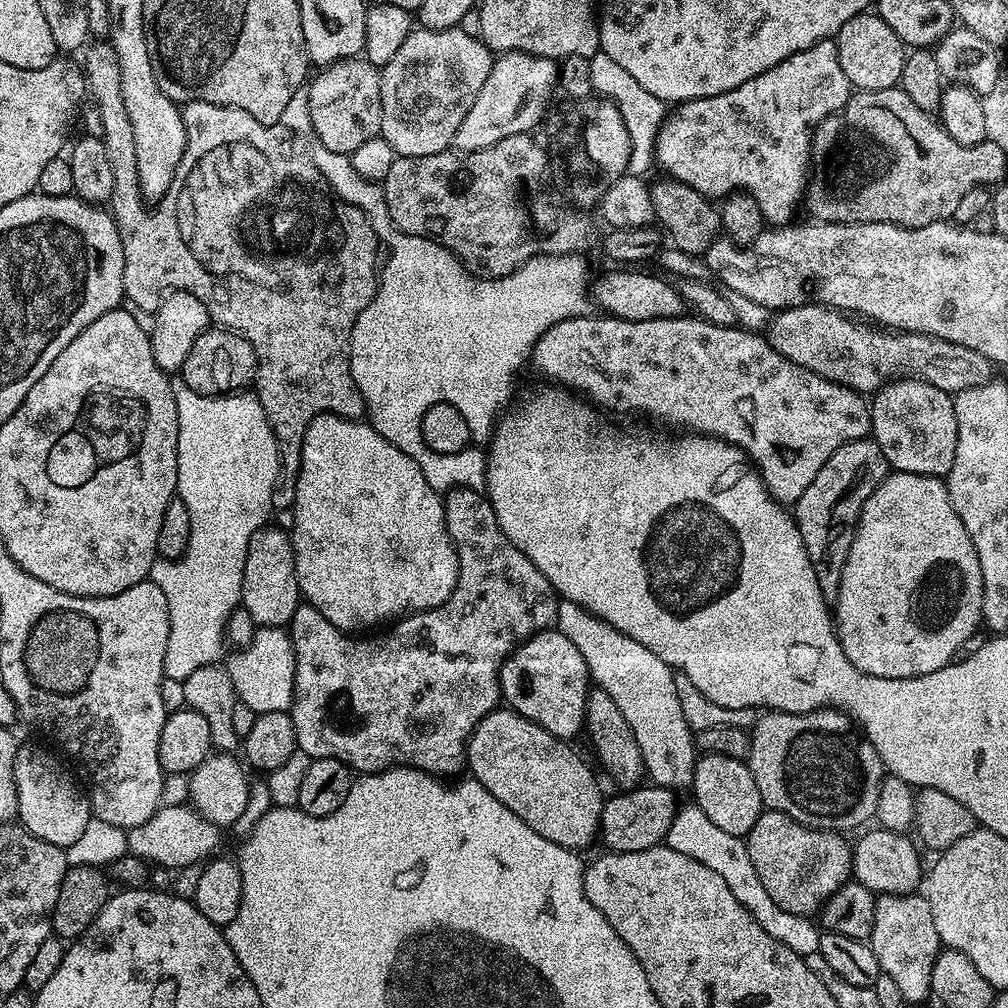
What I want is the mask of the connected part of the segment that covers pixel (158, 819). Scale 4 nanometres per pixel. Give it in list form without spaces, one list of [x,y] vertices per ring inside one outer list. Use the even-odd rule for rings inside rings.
[[[187,803],[167,804],[157,808],[149,820],[142,822],[142,826],[127,829],[129,853],[153,865],[161,864],[164,868],[175,870],[188,870],[199,860],[207,861],[216,852],[218,828]]]

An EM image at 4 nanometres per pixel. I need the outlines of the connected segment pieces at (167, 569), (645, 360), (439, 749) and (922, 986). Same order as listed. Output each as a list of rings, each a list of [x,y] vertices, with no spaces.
[[[182,382],[177,383],[172,389],[174,402],[178,406],[178,482],[176,491],[178,497],[188,507],[190,518],[189,542],[184,553],[179,559],[171,562],[160,562],[153,567],[150,579],[166,594],[166,606],[170,614],[170,638],[166,642],[166,654],[164,655],[164,674],[169,681],[183,681],[188,675],[199,667],[215,665],[220,659],[219,656],[226,647],[225,628],[228,617],[232,612],[241,607],[240,595],[242,594],[242,570],[246,566],[246,550],[250,546],[250,538],[258,529],[265,527],[269,523],[268,512],[273,511],[272,491],[276,485],[276,479],[280,476],[280,443],[277,442],[272,428],[266,418],[266,410],[262,410],[262,402],[251,391],[241,390],[235,394],[226,396],[203,396],[194,390],[190,390]]]
[[[589,314],[570,318],[566,322],[558,322],[554,326],[550,326],[550,330],[546,330],[538,338],[530,353],[530,364],[533,364],[548,379],[545,381],[555,382],[576,394],[585,392],[586,395],[592,396],[588,398],[597,409],[609,408],[612,412],[645,412],[646,415],[653,416],[654,419],[661,420],[664,424],[685,424],[688,427],[685,429],[691,430],[693,433],[701,436],[714,436],[718,440],[724,440],[736,448],[741,448],[743,452],[748,453],[751,463],[763,478],[768,493],[785,506],[795,505],[802,490],[806,490],[806,486],[810,486],[810,482],[814,482],[814,474],[818,474],[818,470],[822,470],[826,458],[830,458],[830,454],[834,454],[834,450],[838,450],[846,442],[863,440],[872,431],[872,409],[869,401],[860,393],[855,392],[854,389],[844,388],[834,381],[828,381],[810,370],[788,361],[778,350],[771,347],[763,335],[757,334],[755,331],[739,326],[712,323],[692,314],[658,318],[656,321],[647,320],[646,322],[618,320],[607,314]]]
[[[458,487],[445,491],[442,499],[446,530],[450,534],[458,558],[458,578],[446,604],[441,604],[439,608],[428,608],[424,612],[414,612],[397,619],[389,627],[393,628],[381,640],[356,640],[360,638],[342,632],[330,622],[326,622],[326,618],[322,618],[322,614],[318,614],[318,610],[314,610],[314,606],[307,602],[302,602],[294,610],[292,622],[286,628],[292,639],[292,650],[296,659],[290,715],[296,731],[297,749],[305,752],[307,756],[341,760],[349,768],[360,774],[382,772],[385,768],[407,766],[417,768],[419,772],[428,772],[437,778],[449,778],[448,776],[452,775],[455,777],[457,775],[455,772],[459,768],[465,767],[468,739],[472,736],[472,731],[478,726],[478,722],[482,722],[482,718],[486,718],[486,714],[497,711],[498,705],[501,703],[501,664],[516,649],[516,645],[534,633],[551,629],[555,625],[558,594],[552,589],[552,583],[545,578],[542,570],[538,570],[534,566],[534,562],[530,562],[530,558],[526,558],[526,554],[522,554],[522,550],[518,550],[518,546],[514,546],[514,542],[510,542],[510,538],[506,538],[506,534],[502,534],[502,530],[498,526],[498,518],[494,514],[492,503],[488,500],[487,495],[474,488]]]
[[[877,895],[870,943],[878,958],[881,973],[894,978],[905,1005],[920,1004],[932,996],[934,962],[936,955],[942,950],[942,945],[938,938],[938,929],[934,927],[934,914],[930,914],[927,895]]]

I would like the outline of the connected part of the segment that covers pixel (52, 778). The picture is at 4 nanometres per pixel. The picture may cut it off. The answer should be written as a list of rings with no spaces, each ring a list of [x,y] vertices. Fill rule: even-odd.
[[[17,747],[14,758],[14,786],[16,787],[16,815],[19,823],[30,834],[59,848],[68,848],[75,842],[86,822],[93,819],[92,805],[85,793],[72,781],[72,776],[40,748]]]

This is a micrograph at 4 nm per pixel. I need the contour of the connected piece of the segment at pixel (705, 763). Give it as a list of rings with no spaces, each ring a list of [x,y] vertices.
[[[712,753],[701,755],[696,761],[696,769],[692,775],[691,792],[691,799],[702,810],[702,814],[706,814],[706,818],[710,818],[710,822],[714,822],[714,826],[726,830],[726,834],[734,834],[741,838],[747,837],[748,831],[754,826],[754,822],[758,822],[760,813],[765,811],[764,799],[758,790],[758,782],[754,782],[754,774],[748,768],[747,763],[742,760],[726,758]]]

